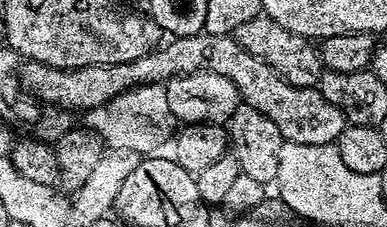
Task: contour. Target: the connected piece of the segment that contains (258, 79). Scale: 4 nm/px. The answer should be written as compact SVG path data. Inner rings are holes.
M202 32L189 37L172 37L169 42L169 45L161 44L130 63L59 69L46 63L27 60L18 73L20 85L24 92L31 93L45 105L58 105L69 111L87 111L102 107L126 90L136 89L139 85L167 83L170 78L180 77L184 73L213 73L234 83L243 104L254 107L254 111L262 111L266 119L274 119L274 125L278 127L285 141L331 145L346 128L343 111L334 107L330 99L323 97L319 88L307 89L286 83L286 79L266 67L262 59L254 59L254 55L246 51L246 47L237 43L235 36Z

